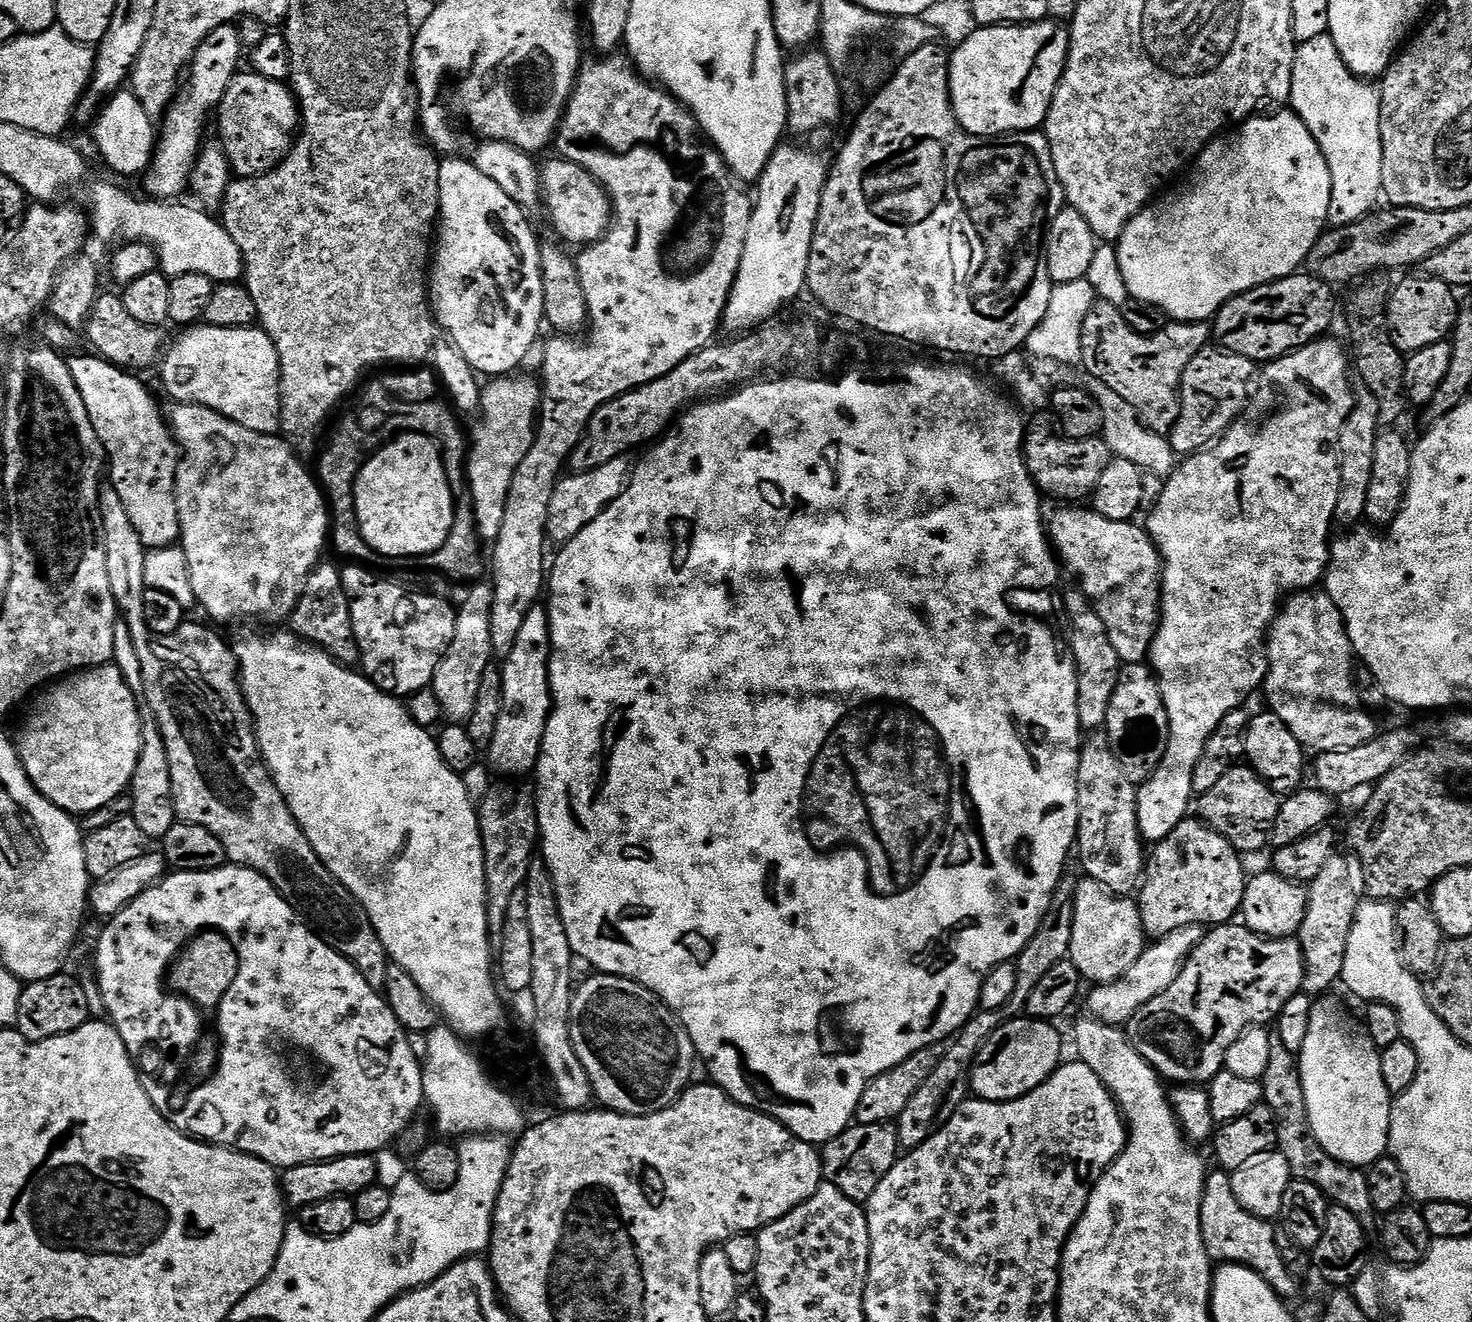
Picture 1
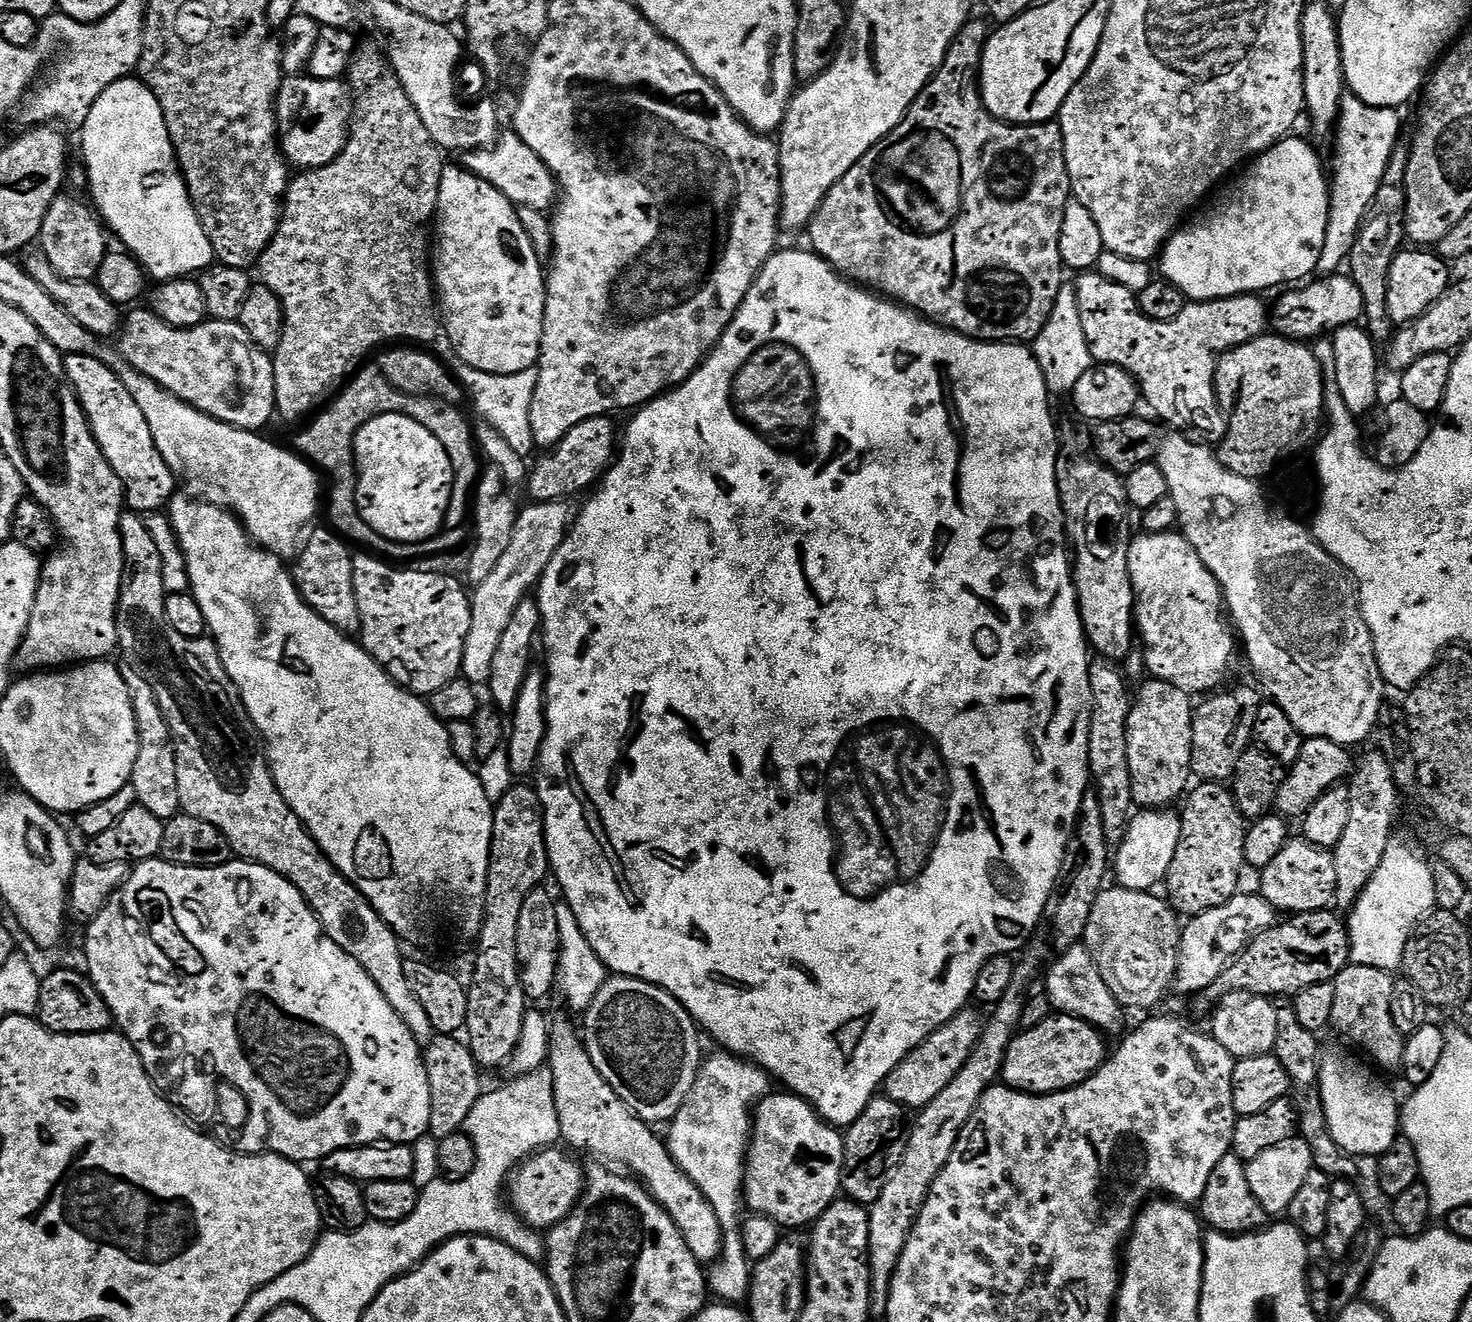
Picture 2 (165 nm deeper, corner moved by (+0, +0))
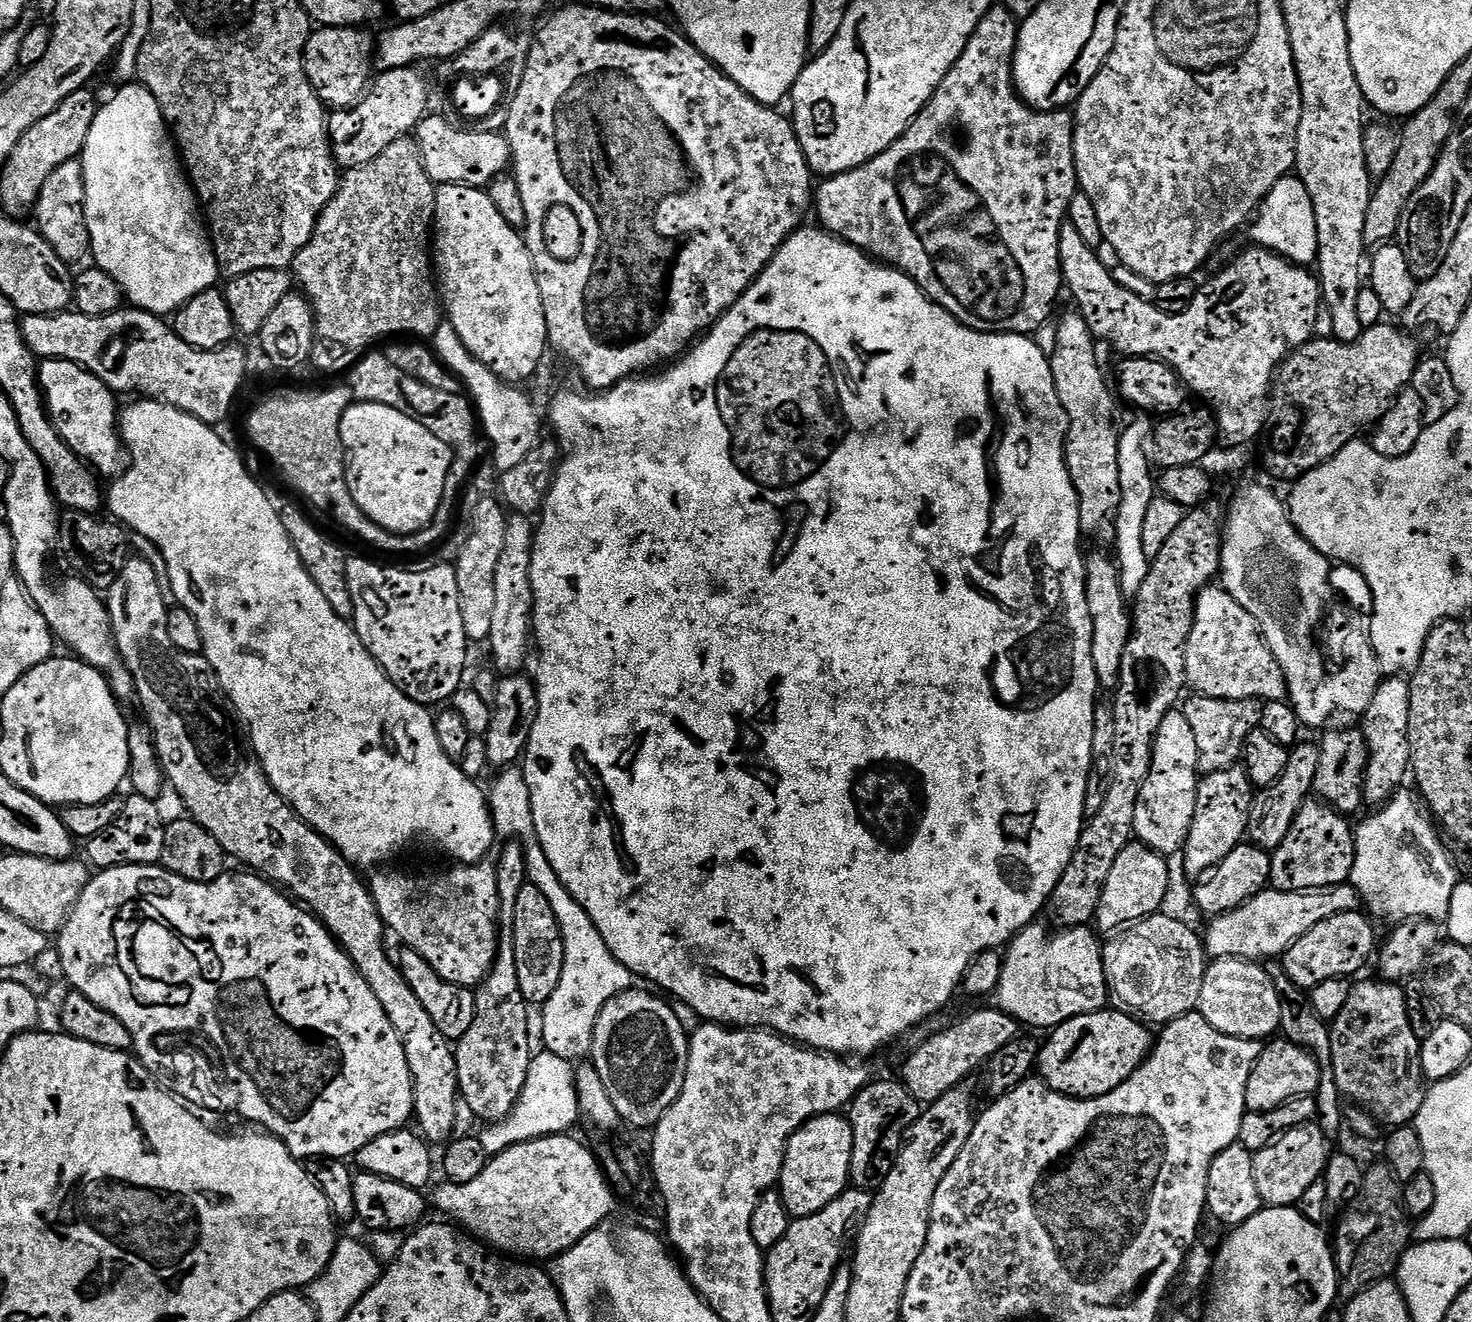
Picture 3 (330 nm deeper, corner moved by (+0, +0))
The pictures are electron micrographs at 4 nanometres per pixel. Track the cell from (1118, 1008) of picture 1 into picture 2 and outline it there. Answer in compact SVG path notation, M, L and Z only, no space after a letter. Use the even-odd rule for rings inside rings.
M1237 894L1217 908L1191 917L1180 934L1180 958L1176 967L1175 991L1188 996L1191 992L1203 994L1227 969L1229 964L1252 943L1252 939L1266 930L1275 928L1278 913L1263 896Z

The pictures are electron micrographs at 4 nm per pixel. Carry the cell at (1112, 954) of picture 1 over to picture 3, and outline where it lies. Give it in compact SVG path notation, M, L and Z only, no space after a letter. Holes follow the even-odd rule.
M1164 915L1137 920L1127 929L1126 940L1107 941L1101 949L1104 977L1113 996L1113 1007L1152 1026L1163 1026L1174 1018L1197 1011L1206 967L1201 933Z

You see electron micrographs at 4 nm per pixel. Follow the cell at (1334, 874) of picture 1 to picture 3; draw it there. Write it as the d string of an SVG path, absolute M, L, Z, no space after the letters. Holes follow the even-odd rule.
M1403 675L1381 679L1370 706L1362 714L1362 731L1368 743L1368 766L1364 775L1365 805L1383 806L1395 792L1405 787L1404 775L1409 775L1412 766L1410 746L1410 692L1411 683Z

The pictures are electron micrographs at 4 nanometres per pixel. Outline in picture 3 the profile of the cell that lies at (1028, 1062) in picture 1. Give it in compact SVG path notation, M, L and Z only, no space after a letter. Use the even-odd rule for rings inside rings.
M1101 1010L1070 1018L1051 1029L1047 1033L1048 1041L1045 1039L1041 1043L1039 1079L1055 1092L1075 1096L1077 1100L1092 1100L1110 1094L1110 1090L1122 1086L1122 1082L1142 1066L1152 1051L1154 1036L1148 1031L1147 1023L1117 1010Z

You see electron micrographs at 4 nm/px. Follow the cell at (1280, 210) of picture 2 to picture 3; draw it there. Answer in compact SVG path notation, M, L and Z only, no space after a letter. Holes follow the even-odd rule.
M1295 174L1284 176L1256 209L1251 221L1253 245L1269 248L1280 256L1301 266L1312 266L1318 254L1318 222L1314 222L1314 202L1310 202L1310 190Z

